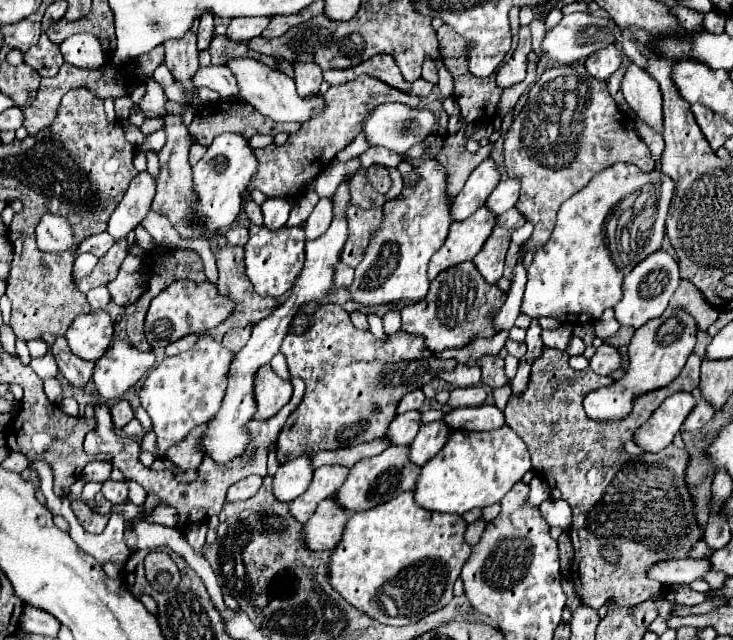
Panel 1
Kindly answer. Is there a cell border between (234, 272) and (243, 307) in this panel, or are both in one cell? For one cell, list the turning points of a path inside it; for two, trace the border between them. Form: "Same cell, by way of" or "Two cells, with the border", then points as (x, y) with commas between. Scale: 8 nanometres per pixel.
Same cell, by way of (243, 296)

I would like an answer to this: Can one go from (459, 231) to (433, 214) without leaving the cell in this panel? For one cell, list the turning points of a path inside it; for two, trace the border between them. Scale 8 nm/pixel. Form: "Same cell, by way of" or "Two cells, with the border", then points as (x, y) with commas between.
Two cells, with the border (431, 281), (428, 278), (428, 266), (430, 260), (432, 259), (432, 256), (444, 245), (444, 242), (448, 237), (450, 226), (453, 224), (453, 221)

